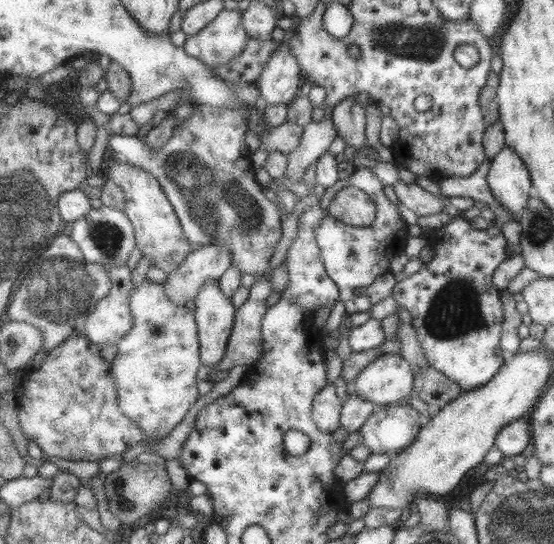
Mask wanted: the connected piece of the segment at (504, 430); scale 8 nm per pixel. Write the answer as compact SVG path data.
M526 418L512 419L511 423L504 425L494 439L494 446L505 456L519 456L523 449L531 443L532 433Z

